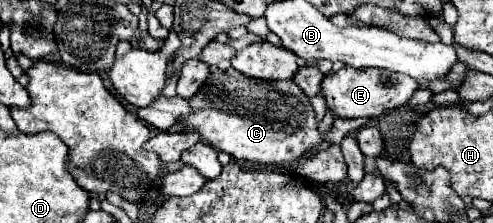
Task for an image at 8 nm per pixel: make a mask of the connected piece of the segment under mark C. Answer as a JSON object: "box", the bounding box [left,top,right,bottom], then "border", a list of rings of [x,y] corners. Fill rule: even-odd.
{"box":[178,68,324,164],"border":[[[214,68],[200,92],[190,100],[194,112],[178,122],[188,124],[188,130],[198,132],[212,148],[228,152],[236,160],[258,162],[258,164],[290,164],[300,158],[308,158],[308,152],[318,148],[324,142],[324,134],[318,130],[316,112],[310,104],[310,98],[292,82],[266,82],[242,76],[238,70],[228,68],[226,72]]]}

